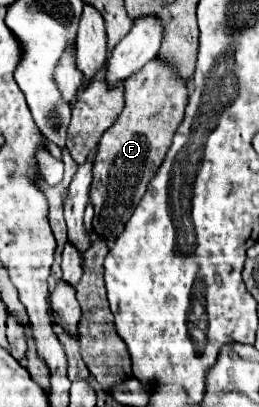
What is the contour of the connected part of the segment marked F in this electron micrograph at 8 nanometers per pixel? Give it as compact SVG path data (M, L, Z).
M153 59L125 83L125 107L117 121L103 133L97 155L93 159L93 181L89 187L89 201L95 207L93 233L107 241L111 247L121 235L135 207L147 191L149 181L155 177L163 163L175 129L183 121L189 89L177 79L175 71L161 59Z

